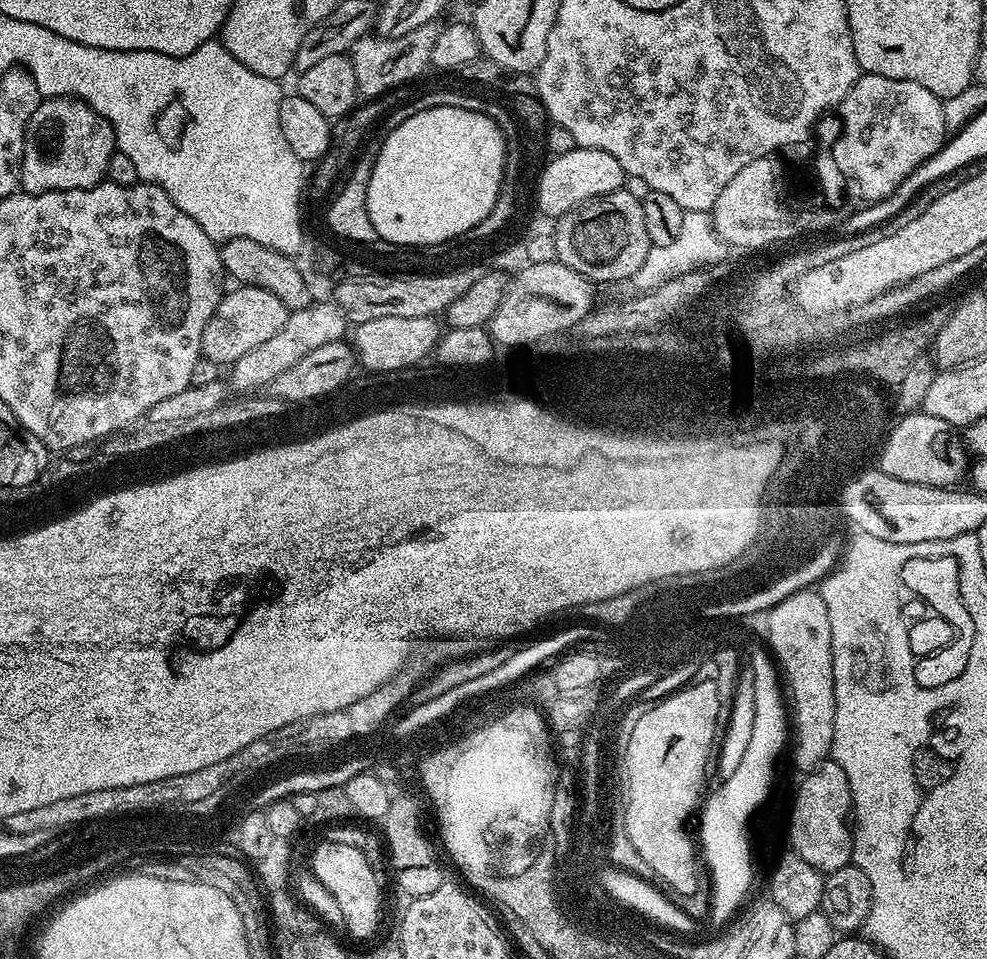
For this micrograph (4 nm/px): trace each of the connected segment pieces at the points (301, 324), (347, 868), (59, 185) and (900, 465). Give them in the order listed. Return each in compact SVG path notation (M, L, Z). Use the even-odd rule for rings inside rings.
M313 302L305 308L289 311L287 322L282 326L282 330L278 330L278 334L274 334L274 338L269 338L266 342L262 342L262 346L250 350L250 354L242 354L242 358L238 358L235 364L231 365L231 387L235 391L237 388L240 391L237 393L240 394L256 394L267 389L268 383L278 378L282 370L290 370L294 362L318 350L318 346L326 346L335 340L344 340L346 336L344 328L346 329L344 315L335 302L328 302L328 304Z
M320 842L310 852L313 873L338 902L344 919L343 927L356 940L368 940L380 924L380 880L381 877L370 868L360 849L339 845L337 842Z
M74 96L41 99L30 126L26 126L26 150L22 153L21 189L25 193L65 192L92 188L107 177L108 163L117 151L112 124L86 102Z
M922 410L901 415L899 419L883 438L878 452L879 471L890 474L890 478L902 478L902 482L918 482L935 488L959 485L956 483L963 476L965 479L969 471L970 456L957 429Z

